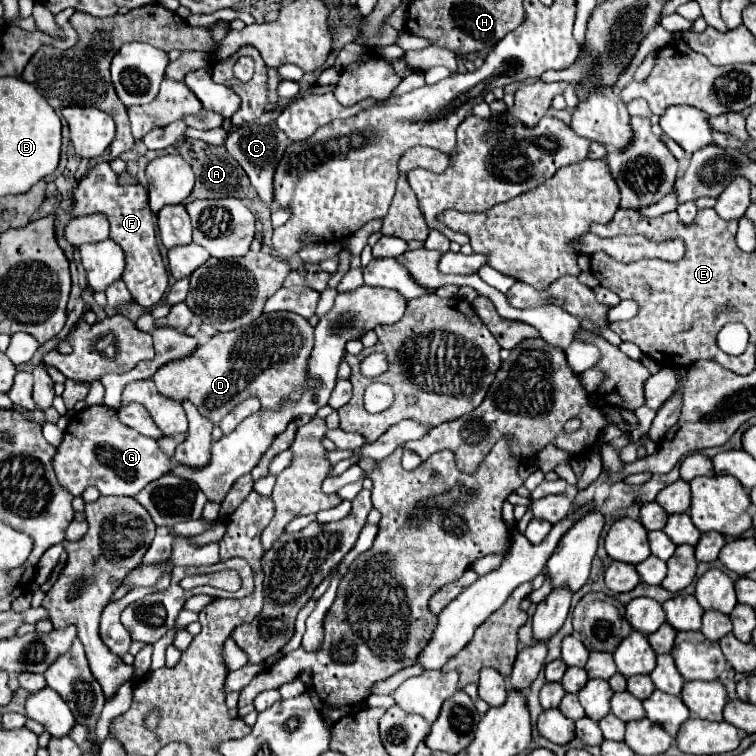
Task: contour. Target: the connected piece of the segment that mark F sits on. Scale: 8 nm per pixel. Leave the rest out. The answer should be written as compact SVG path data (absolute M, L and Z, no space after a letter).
M108 162L96 164L74 190L74 216L86 216L92 212L104 212L110 220L110 238L118 242L126 254L124 282L132 298L144 308L152 308L168 288L168 272L162 256L156 248L156 230L152 212L148 206L148 194L140 184L118 184L118 176Z

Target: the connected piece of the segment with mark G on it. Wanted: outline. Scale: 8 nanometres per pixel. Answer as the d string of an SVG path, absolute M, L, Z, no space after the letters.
M88 406L80 412L76 412L70 418L62 444L58 446L58 450L52 458L52 466L54 466L58 482L72 496L82 496L82 492L88 486L94 486L102 496L136 496L146 484L164 476L172 468L170 462L172 462L172 458L162 454L156 440L150 440L150 438L138 434L134 428L126 428L126 424L122 424L118 420L116 410L112 410L108 406Z

